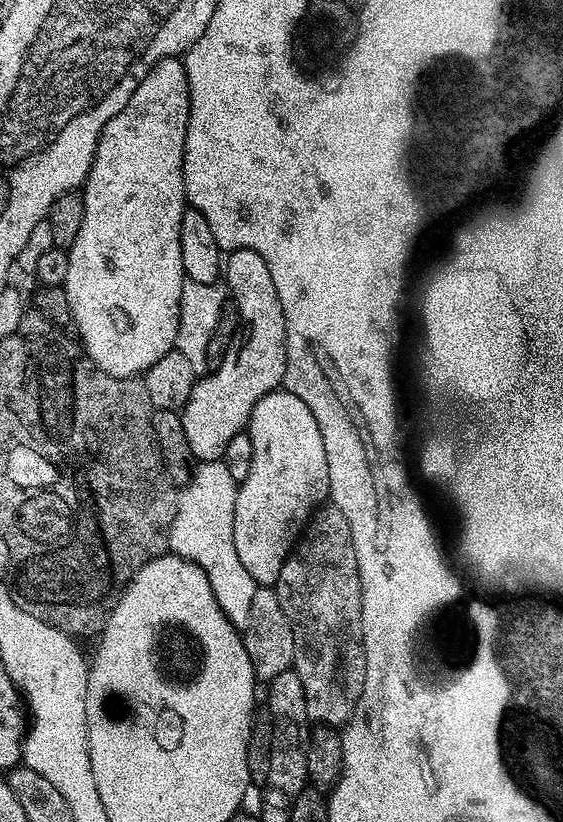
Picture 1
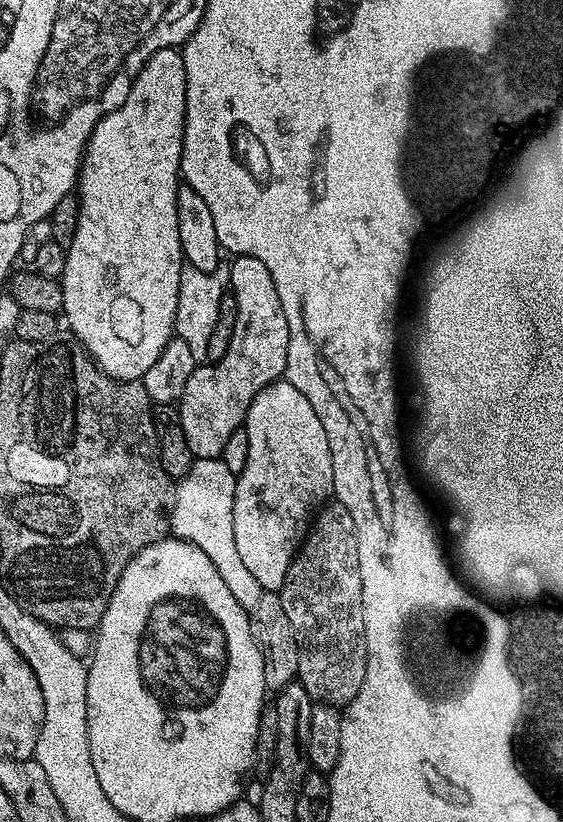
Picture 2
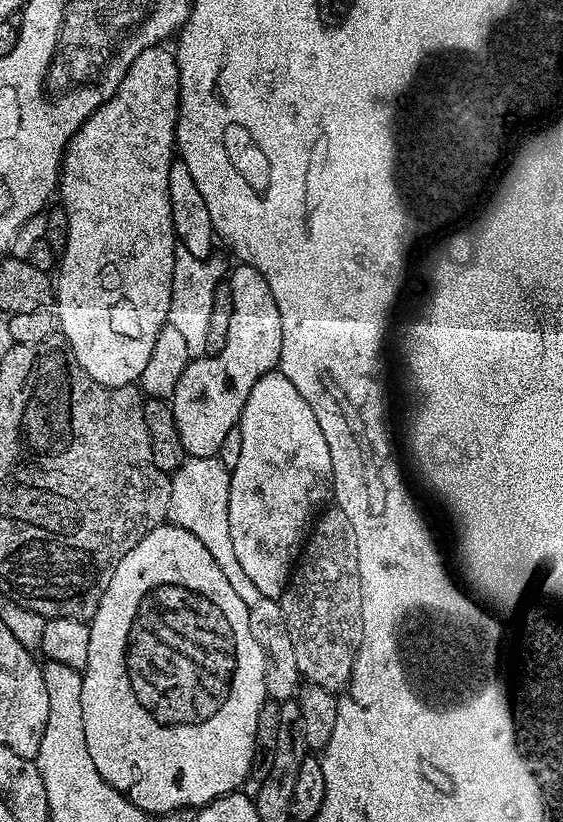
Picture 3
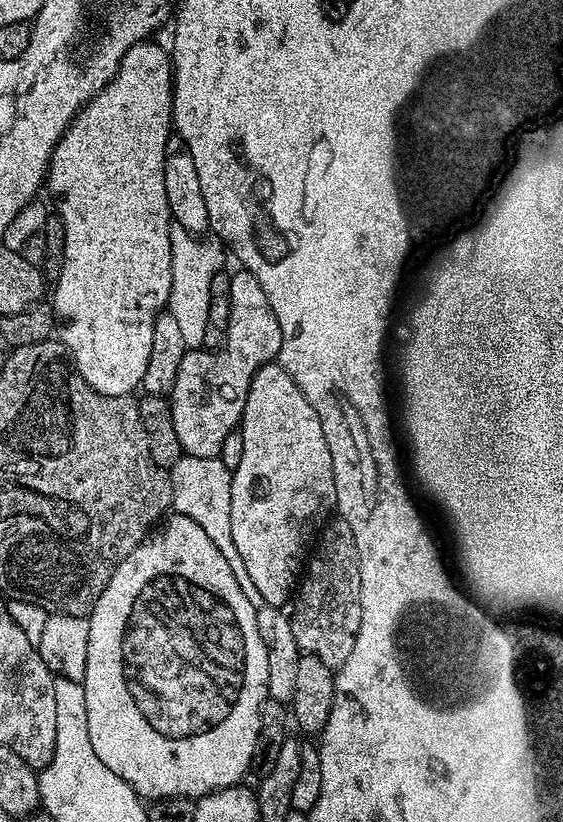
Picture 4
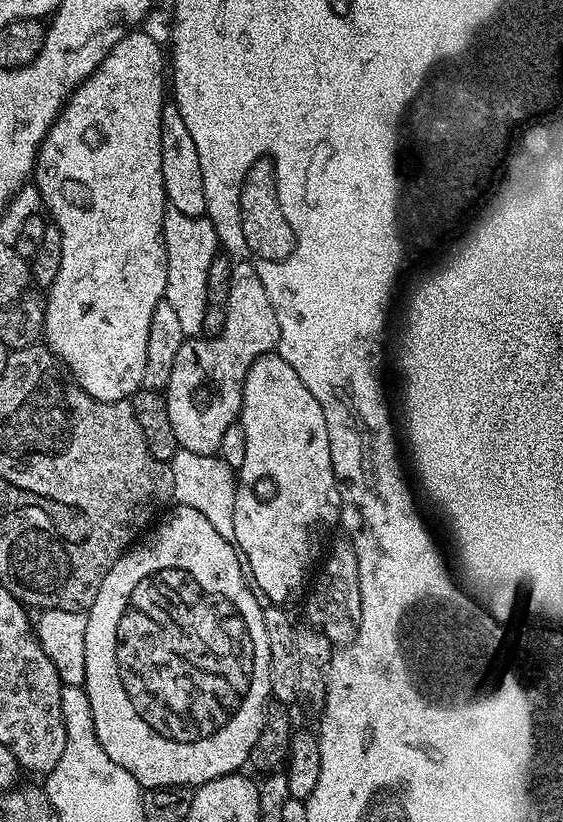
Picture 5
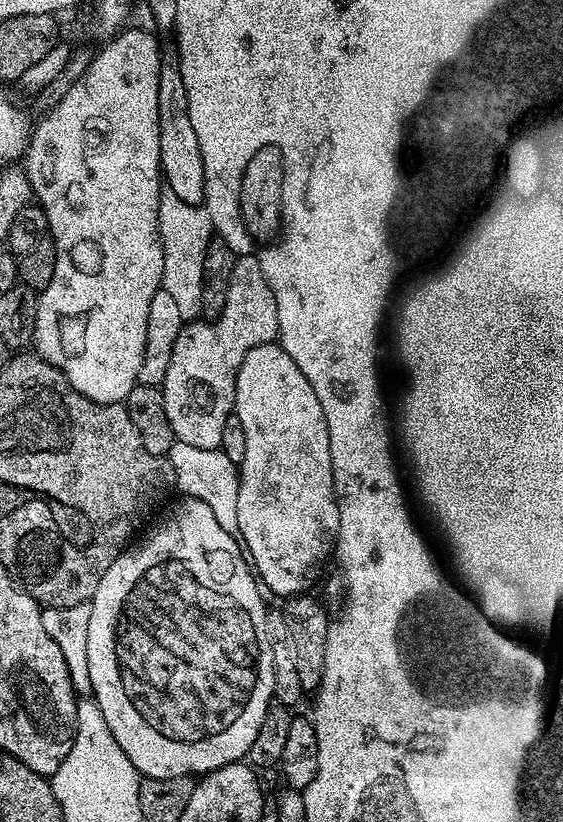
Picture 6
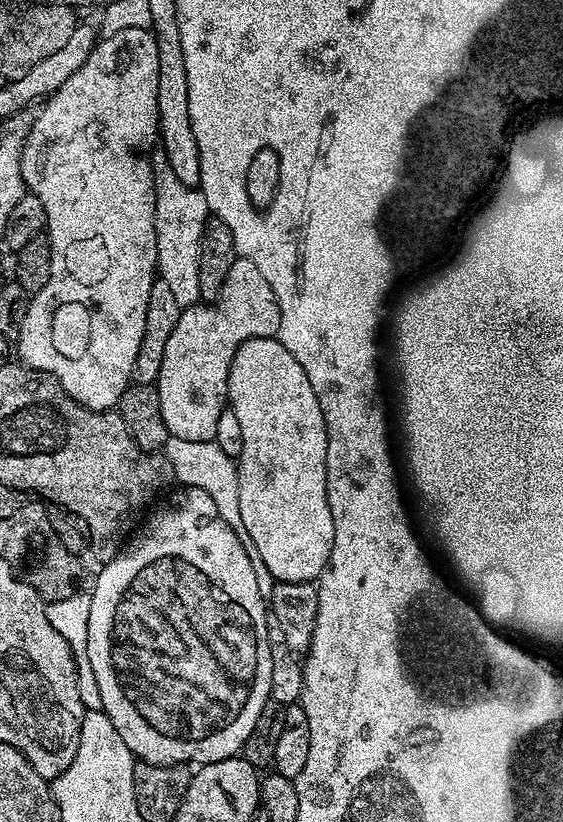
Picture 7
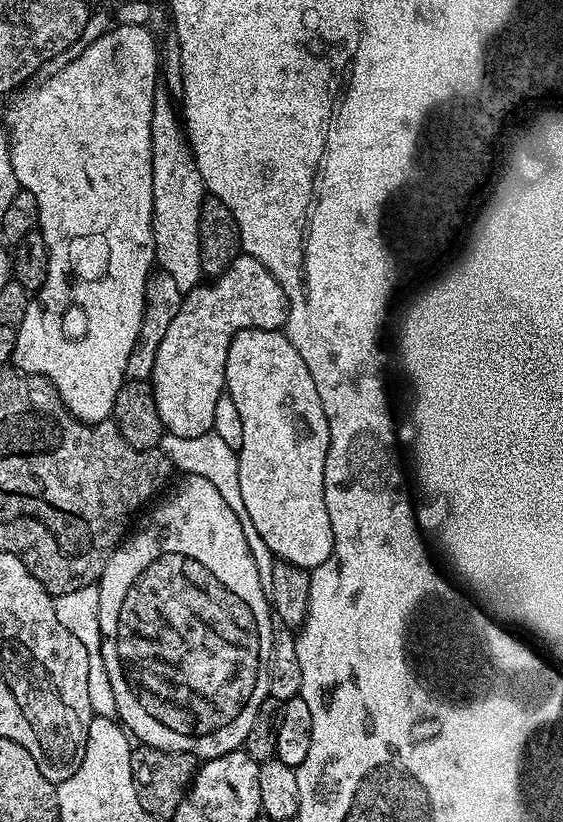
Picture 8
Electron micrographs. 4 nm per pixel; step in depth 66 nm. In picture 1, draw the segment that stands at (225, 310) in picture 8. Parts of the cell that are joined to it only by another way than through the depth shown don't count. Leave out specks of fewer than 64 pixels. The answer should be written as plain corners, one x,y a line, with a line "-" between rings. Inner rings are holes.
233,248
227,253
226,263
222,268
222,276
230,289
231,299
240,313
238,335
228,348
226,358
217,368
197,379
190,390
190,398
185,402
180,417
182,430
186,430
186,442
190,442
190,450
197,461
221,459
226,450
226,442
234,438
234,434
245,431
248,419
258,401
266,394
277,391
284,383
286,374
286,318
282,314
282,302
278,302
278,290
274,290
274,278
270,278
270,266
262,262
262,254
254,254
249,248

